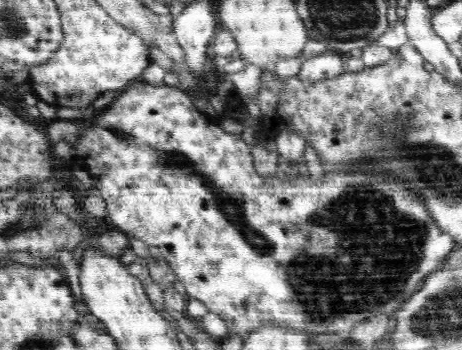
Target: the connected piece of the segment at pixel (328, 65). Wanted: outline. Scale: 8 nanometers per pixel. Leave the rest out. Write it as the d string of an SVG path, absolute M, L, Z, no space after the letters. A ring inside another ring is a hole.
M328 49L321 55L315 55L305 59L300 64L298 78L301 81L325 81L346 72L344 58L346 55L338 51Z

